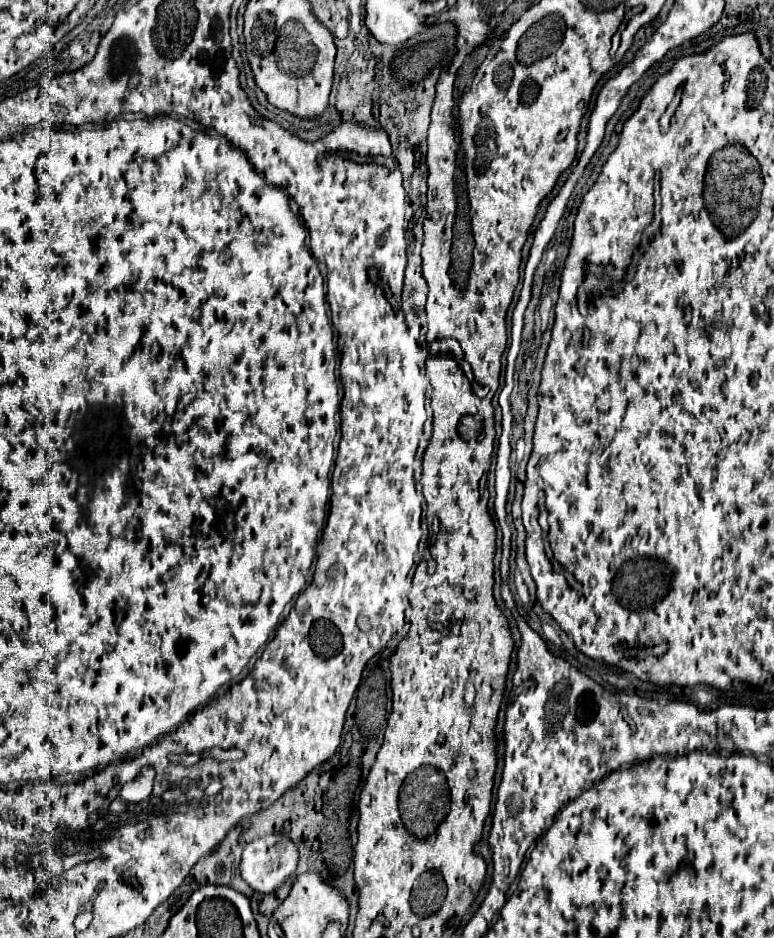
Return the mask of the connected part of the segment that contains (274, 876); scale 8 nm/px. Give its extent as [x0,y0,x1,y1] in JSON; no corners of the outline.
[240,834,300,894]

